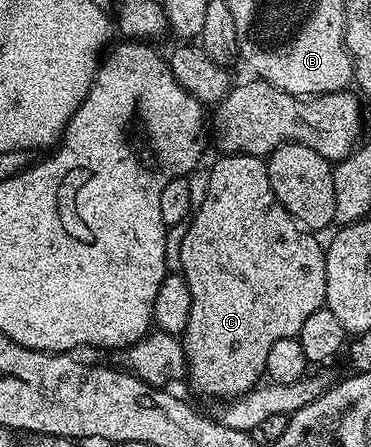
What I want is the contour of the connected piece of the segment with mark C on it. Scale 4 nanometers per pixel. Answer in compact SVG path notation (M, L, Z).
M225 154L220 157L214 168L208 169L209 181L207 182L207 194L203 198L203 206L199 206L192 213L188 221L186 236L183 238L181 248L180 275L184 276L187 286L191 290L191 318L187 321L187 330L183 333L183 347L185 350L185 366L187 369L187 381L201 396L214 396L220 402L230 398L242 396L262 383L267 366L267 354L279 338L297 338L303 328L303 322L311 314L325 307L325 287L327 286L327 274L325 273L325 248L317 241L316 235L310 234L302 228L293 215L287 211L275 198L269 181L269 165L262 157L243 156L240 154Z

